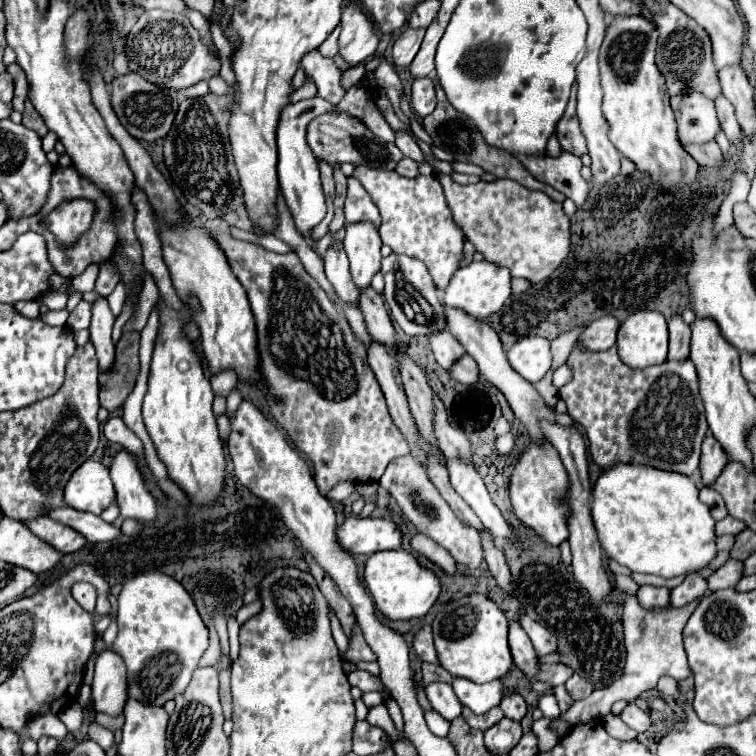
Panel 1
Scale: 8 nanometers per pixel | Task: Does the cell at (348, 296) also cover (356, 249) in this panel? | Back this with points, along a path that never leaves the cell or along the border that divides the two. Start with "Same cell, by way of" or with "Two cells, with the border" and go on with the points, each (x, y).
Two cells, with the border (342, 241), (344, 251), (347, 253), (348, 256), (348, 263), (350, 263), (350, 271), (353, 282), (355, 282), (356, 287), (359, 287), (361, 290)

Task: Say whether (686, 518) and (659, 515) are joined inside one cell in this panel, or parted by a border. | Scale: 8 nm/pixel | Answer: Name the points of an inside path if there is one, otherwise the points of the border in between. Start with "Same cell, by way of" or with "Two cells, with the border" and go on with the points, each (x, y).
Same cell, by way of (669, 523)

